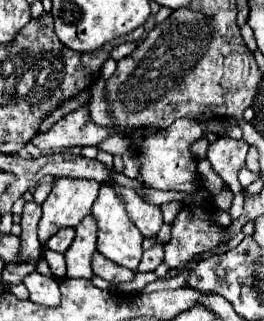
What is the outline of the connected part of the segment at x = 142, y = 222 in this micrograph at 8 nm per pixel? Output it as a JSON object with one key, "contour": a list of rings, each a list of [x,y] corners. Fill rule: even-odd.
{"contour":[[[114,185],[116,193],[120,193],[126,201],[126,211],[132,219],[132,223],[138,227],[138,231],[144,237],[156,237],[160,227],[162,227],[162,213],[160,207],[150,205],[146,201],[142,201],[134,189],[128,189],[122,185]]]}

